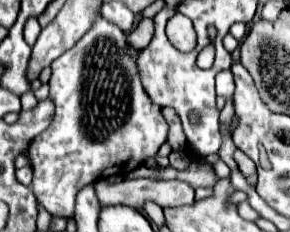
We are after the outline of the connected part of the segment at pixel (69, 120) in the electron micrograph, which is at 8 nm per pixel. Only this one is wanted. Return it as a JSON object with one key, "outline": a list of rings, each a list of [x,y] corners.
{"outline":[[[101,16],[93,22],[91,30],[63,56],[53,60],[51,68],[51,100],[55,104],[55,116],[49,128],[39,134],[29,146],[29,158],[33,168],[33,182],[31,190],[37,202],[51,214],[51,216],[73,216],[75,208],[75,194],[81,186],[113,176],[113,174],[129,174],[137,166],[141,166],[148,158],[155,158],[162,167],[169,166],[168,157],[157,155],[161,144],[167,140],[167,122],[161,114],[161,106],[153,104],[149,94],[145,92],[137,68],[139,50],[127,48],[127,36],[111,22],[103,20]]]}

